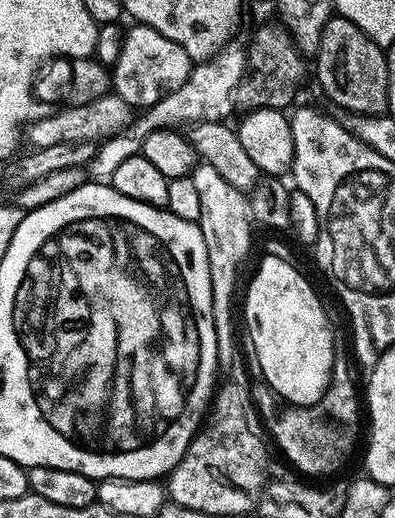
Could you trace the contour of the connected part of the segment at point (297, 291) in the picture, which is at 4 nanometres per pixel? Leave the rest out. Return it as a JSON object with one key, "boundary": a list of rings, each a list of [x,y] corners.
{"boundary":[[[269,255],[257,267],[253,280],[249,283],[249,292],[245,295],[245,319],[249,322],[249,339],[253,342],[253,355],[257,358],[257,367],[261,370],[264,386],[268,387],[278,400],[294,407],[315,405],[319,397],[329,388],[333,376],[333,327],[329,324],[329,315],[321,304],[313,287],[288,263],[277,255]]]}

